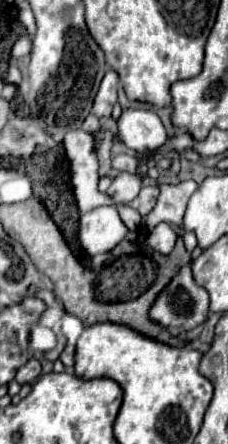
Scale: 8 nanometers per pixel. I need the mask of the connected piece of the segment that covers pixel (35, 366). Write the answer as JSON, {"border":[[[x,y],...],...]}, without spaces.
{"border":[[[29,359],[27,365],[23,365],[19,371],[17,371],[17,381],[23,385],[23,383],[33,383],[37,377],[41,375],[41,363],[37,359]]]}

